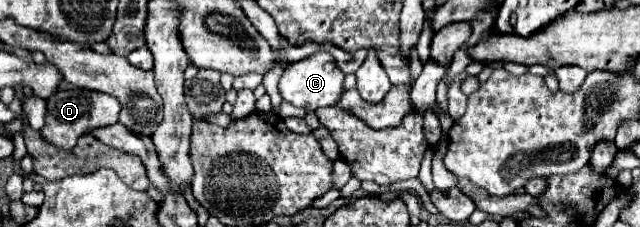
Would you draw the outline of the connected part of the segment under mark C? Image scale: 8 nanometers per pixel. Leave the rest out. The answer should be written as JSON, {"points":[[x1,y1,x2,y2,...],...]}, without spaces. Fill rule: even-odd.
{"points":[[317,51,315,55,309,55,307,59,301,59,293,63,289,69,285,69,279,81,279,93,285,101,293,103,295,107,303,107,305,111,315,111,319,107,333,107,339,103,343,95,343,79,345,75,337,67,333,55,327,55,327,51]]}

